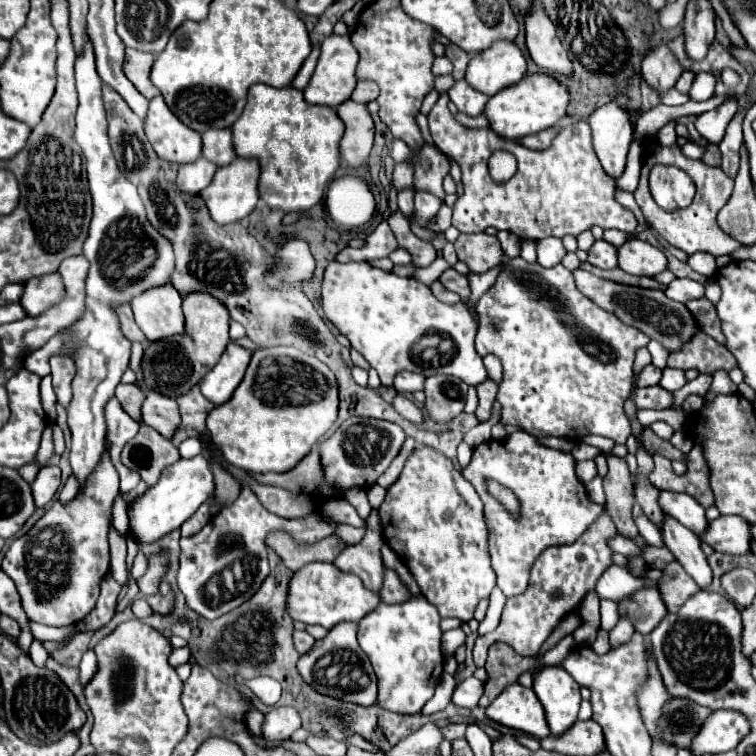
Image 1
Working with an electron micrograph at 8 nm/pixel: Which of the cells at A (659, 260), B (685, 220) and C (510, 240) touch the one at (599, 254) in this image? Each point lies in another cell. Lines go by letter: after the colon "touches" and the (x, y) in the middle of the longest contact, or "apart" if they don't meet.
A: touches (618, 257)
B: apart
C: apart

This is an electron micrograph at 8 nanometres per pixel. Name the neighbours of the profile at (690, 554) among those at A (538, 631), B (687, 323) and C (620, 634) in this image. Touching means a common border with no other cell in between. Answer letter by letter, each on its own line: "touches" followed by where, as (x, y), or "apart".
A: apart
B: apart
C: apart

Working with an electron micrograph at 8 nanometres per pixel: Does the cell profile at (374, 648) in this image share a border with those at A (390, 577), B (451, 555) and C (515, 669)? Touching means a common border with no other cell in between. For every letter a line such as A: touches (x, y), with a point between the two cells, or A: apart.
A: touches (396, 603)
B: touches (432, 604)
C: apart

